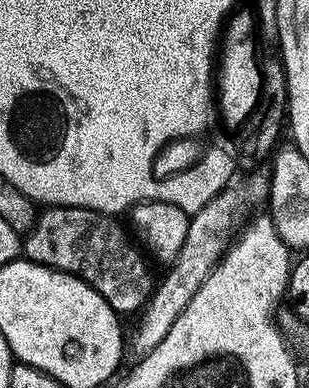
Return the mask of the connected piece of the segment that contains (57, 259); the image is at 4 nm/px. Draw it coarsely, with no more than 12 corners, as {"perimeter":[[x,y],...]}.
{"perimeter":[[42,207],[24,259],[138,313],[155,276],[108,212]]}

